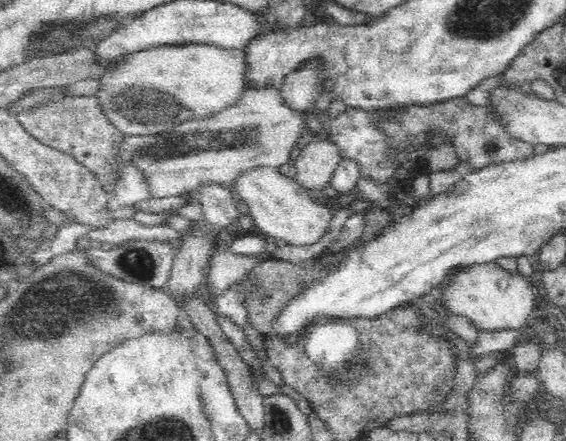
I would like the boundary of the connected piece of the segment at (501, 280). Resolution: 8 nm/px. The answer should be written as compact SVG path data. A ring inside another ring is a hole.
M482 263L460 269L450 280L448 289L438 299L446 308L446 316L460 315L485 331L521 329L531 314L530 284L522 275L509 273L496 263Z

